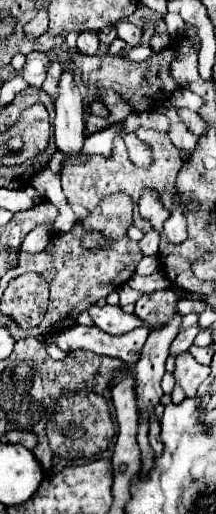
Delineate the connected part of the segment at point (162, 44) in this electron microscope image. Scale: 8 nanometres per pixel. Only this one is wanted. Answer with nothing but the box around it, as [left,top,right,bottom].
[150,20,168,52]

